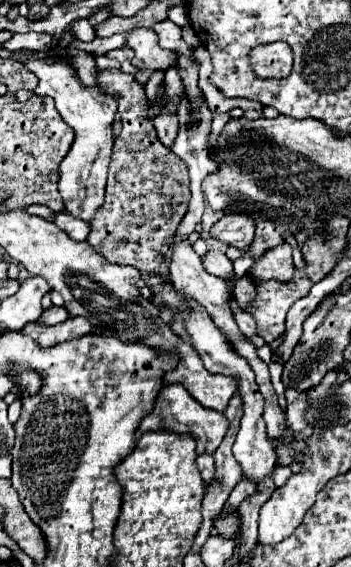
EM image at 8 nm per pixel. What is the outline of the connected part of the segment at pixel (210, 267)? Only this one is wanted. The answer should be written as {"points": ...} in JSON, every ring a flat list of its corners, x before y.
{"points":[[209,250,205,256,201,256,201,262,203,262,203,268,209,274,215,274,219,278,225,278,225,276,233,274,233,262,225,254,221,254,221,252]]}

